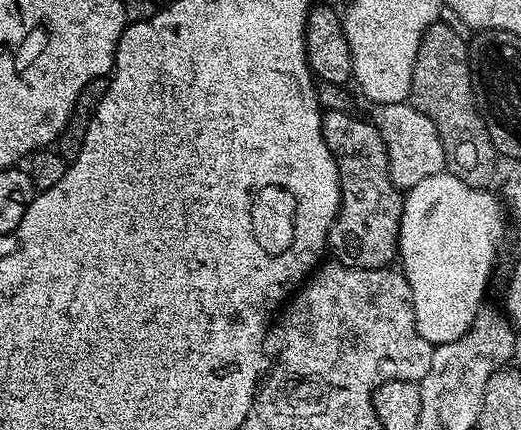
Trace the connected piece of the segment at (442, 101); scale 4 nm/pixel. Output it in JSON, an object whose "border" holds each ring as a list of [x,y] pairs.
{"border":[[[446,20],[434,22],[421,40],[417,60],[413,64],[413,84],[409,101],[422,114],[429,116],[429,120],[433,120],[445,148],[446,173],[457,176],[457,180],[465,180],[465,184],[470,186],[490,187],[490,182],[495,178],[497,151],[475,102],[469,42]]]}

